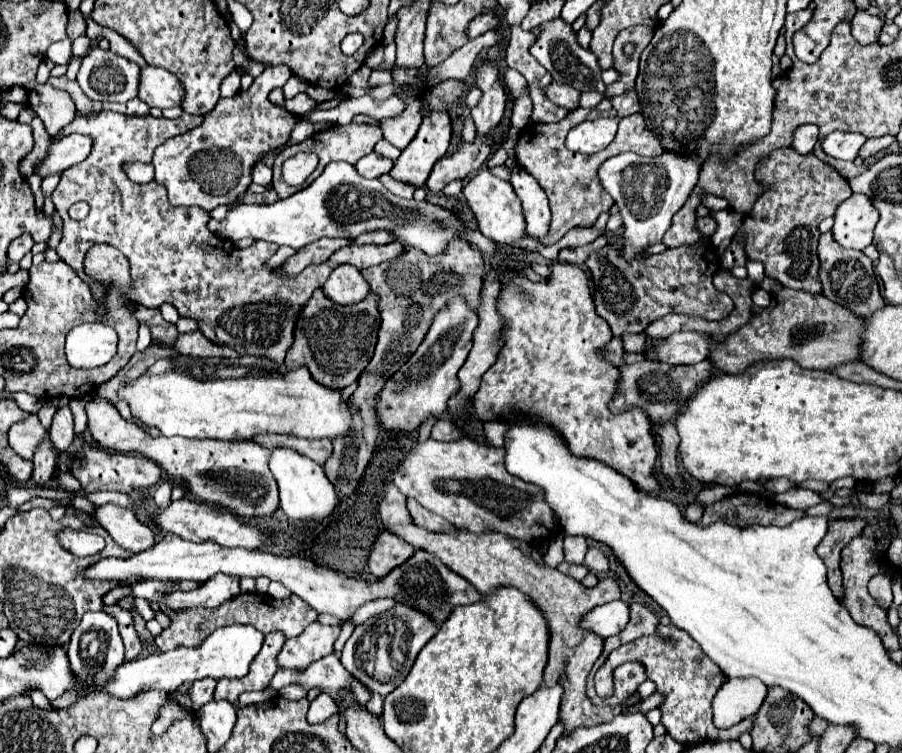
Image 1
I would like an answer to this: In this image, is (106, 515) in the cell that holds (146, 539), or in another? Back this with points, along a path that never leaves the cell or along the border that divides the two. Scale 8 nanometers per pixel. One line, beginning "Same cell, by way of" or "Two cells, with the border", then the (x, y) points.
Same cell, by way of (128, 529)

